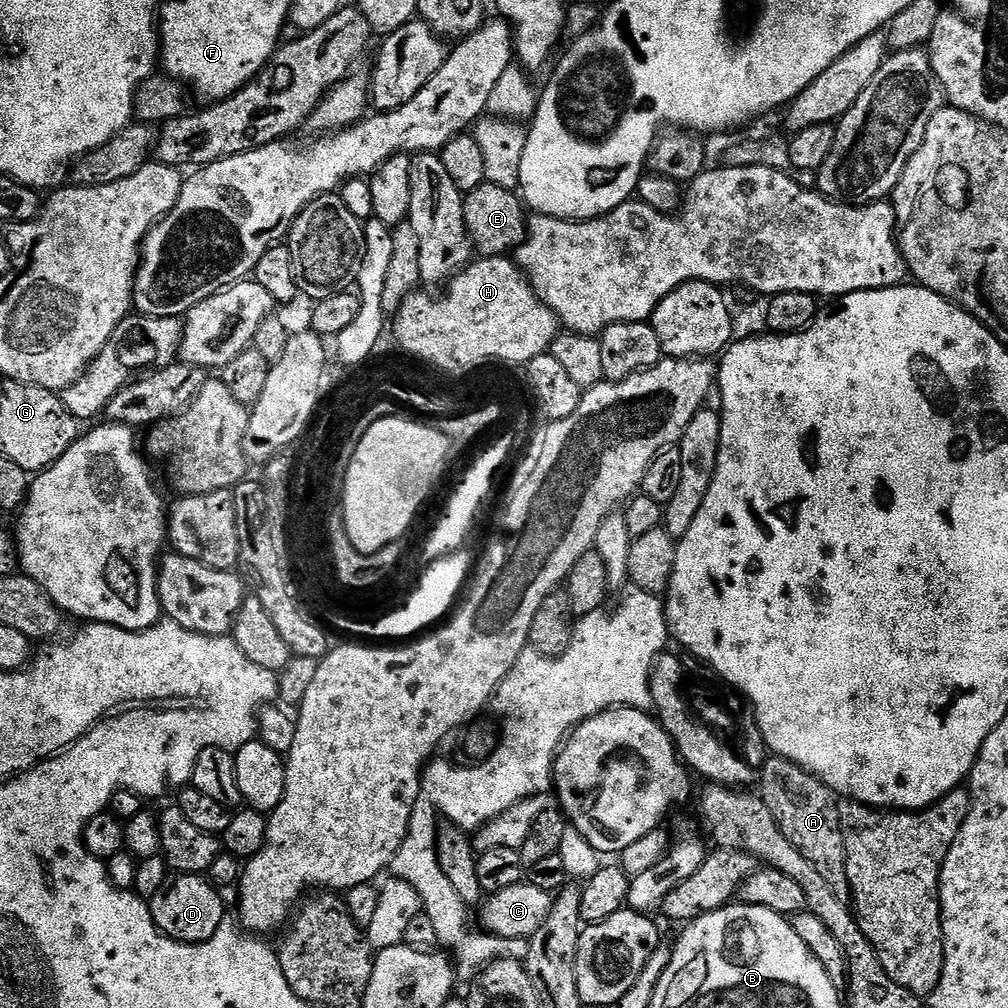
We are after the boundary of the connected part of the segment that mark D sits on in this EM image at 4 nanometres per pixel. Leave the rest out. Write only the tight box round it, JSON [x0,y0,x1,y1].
[150,875,226,944]

